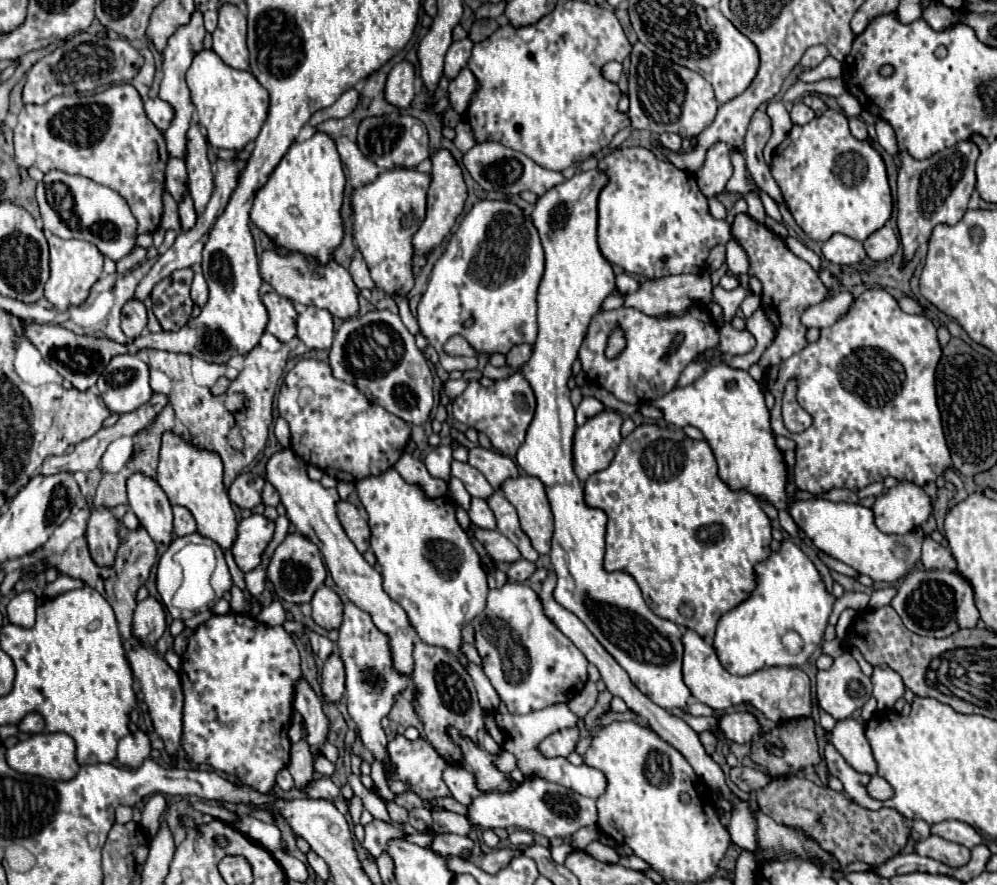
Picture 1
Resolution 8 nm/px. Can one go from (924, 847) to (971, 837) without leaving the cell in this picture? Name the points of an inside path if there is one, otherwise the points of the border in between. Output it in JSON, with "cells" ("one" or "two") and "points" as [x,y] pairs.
{"cells":"two","points":[[931,834],[952,841],[952,843],[959,843],[971,850]]}

